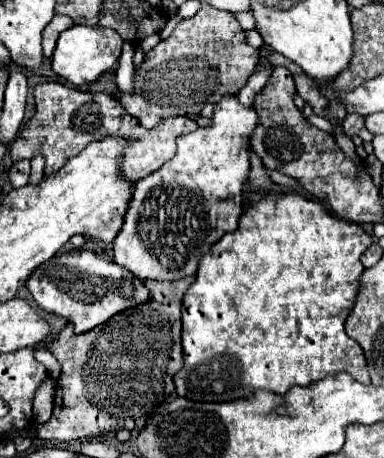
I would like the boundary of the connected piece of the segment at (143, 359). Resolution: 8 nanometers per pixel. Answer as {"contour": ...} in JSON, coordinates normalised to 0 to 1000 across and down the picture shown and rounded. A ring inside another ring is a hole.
{"contour":[[[508,600],[477,605],[461,614],[378,614],[388,631],[388,657],[326,675],[294,688],[279,705],[253,710],[237,723],[195,727],[190,710],[174,705],[154,736],[138,740],[128,766],[159,793],[159,823],[148,832],[148,862],[138,906],[122,924],[112,924],[96,941],[102,959],[122,963],[190,963],[216,959],[279,941],[362,941],[383,924],[398,893],[424,880],[451,854],[451,819],[477,801],[477,771],[471,771],[471,653],[487,627],[508,614]]]}

